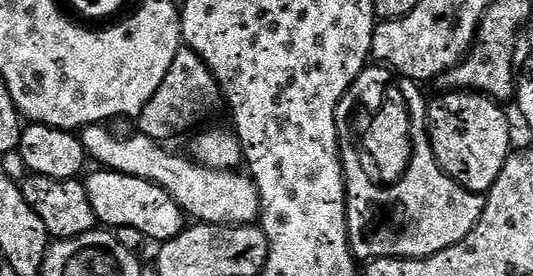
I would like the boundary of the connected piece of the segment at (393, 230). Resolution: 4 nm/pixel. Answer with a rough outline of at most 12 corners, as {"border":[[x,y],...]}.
{"border":[[402,78],[411,162],[393,184],[349,187],[359,260],[427,258],[460,244],[486,207],[436,160],[423,87]]}

